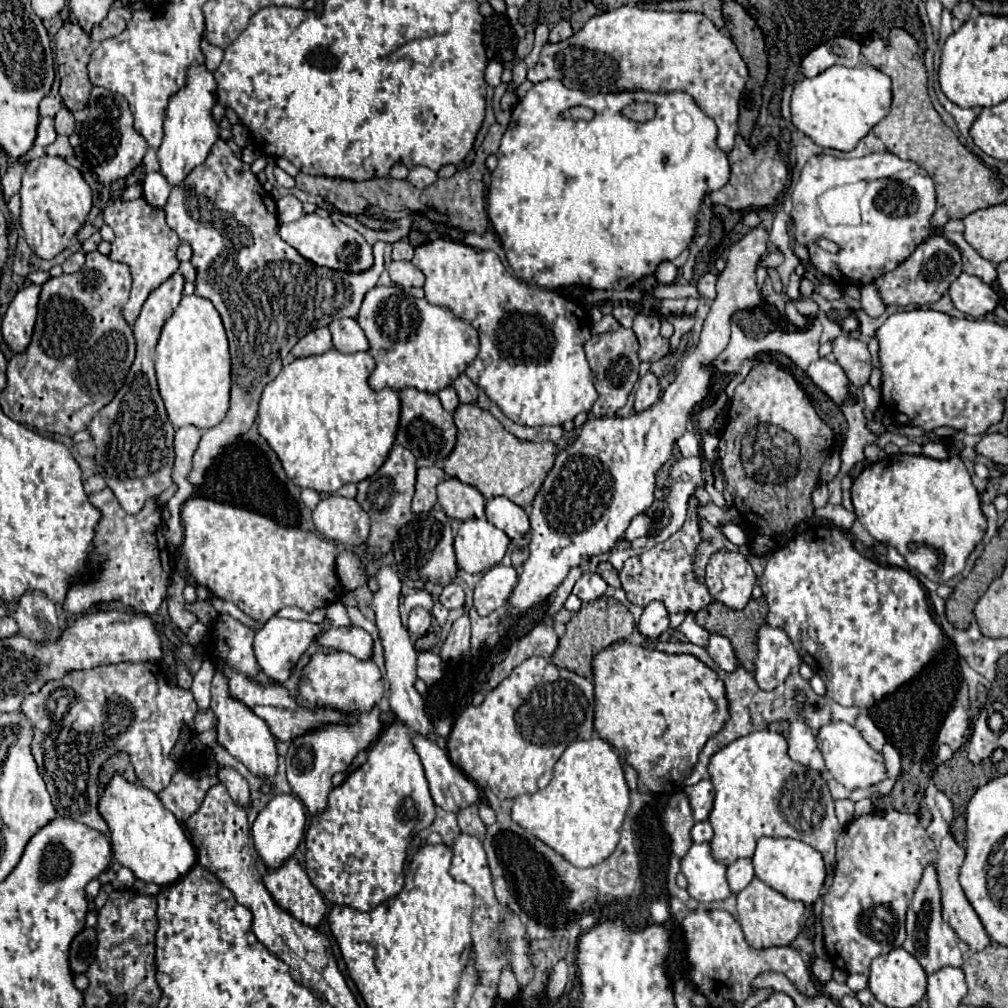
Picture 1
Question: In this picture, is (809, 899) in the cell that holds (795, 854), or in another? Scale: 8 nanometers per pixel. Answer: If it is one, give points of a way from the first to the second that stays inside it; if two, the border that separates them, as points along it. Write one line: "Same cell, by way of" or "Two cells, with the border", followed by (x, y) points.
Same cell, by way of (782, 872)

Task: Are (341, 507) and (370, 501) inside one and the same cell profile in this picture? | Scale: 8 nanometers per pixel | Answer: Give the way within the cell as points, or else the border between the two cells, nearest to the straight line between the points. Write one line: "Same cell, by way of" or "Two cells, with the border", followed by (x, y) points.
Two cells, with the border (355, 499), (359, 502), (359, 505), (363, 507), (363, 509), (369, 514), (369, 517), (371, 518), (371, 530), (369, 540), (367, 541), (366, 545)

